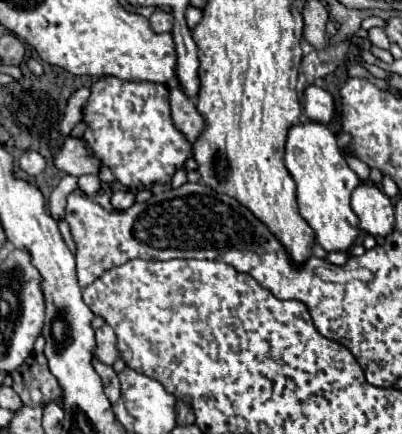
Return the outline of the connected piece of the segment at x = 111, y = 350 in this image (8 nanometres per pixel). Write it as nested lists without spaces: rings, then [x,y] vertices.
[[[106,324],[96,330],[96,358],[104,364],[114,364],[114,360],[118,358],[116,336],[112,328]]]

